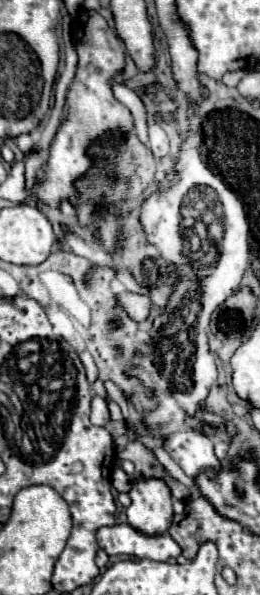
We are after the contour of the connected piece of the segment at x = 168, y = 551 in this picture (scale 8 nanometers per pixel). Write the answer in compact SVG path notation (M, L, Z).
M127 523L101 527L97 531L97 543L107 555L131 555L153 561L167 561L169 557L181 555L181 547L171 539L169 533L149 537L141 535Z

